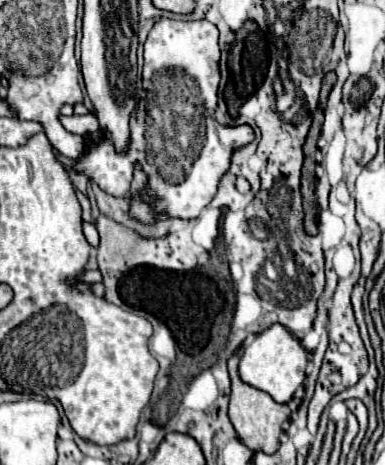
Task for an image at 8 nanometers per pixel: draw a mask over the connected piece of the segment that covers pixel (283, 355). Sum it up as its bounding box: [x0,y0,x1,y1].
[240,323,308,403]

